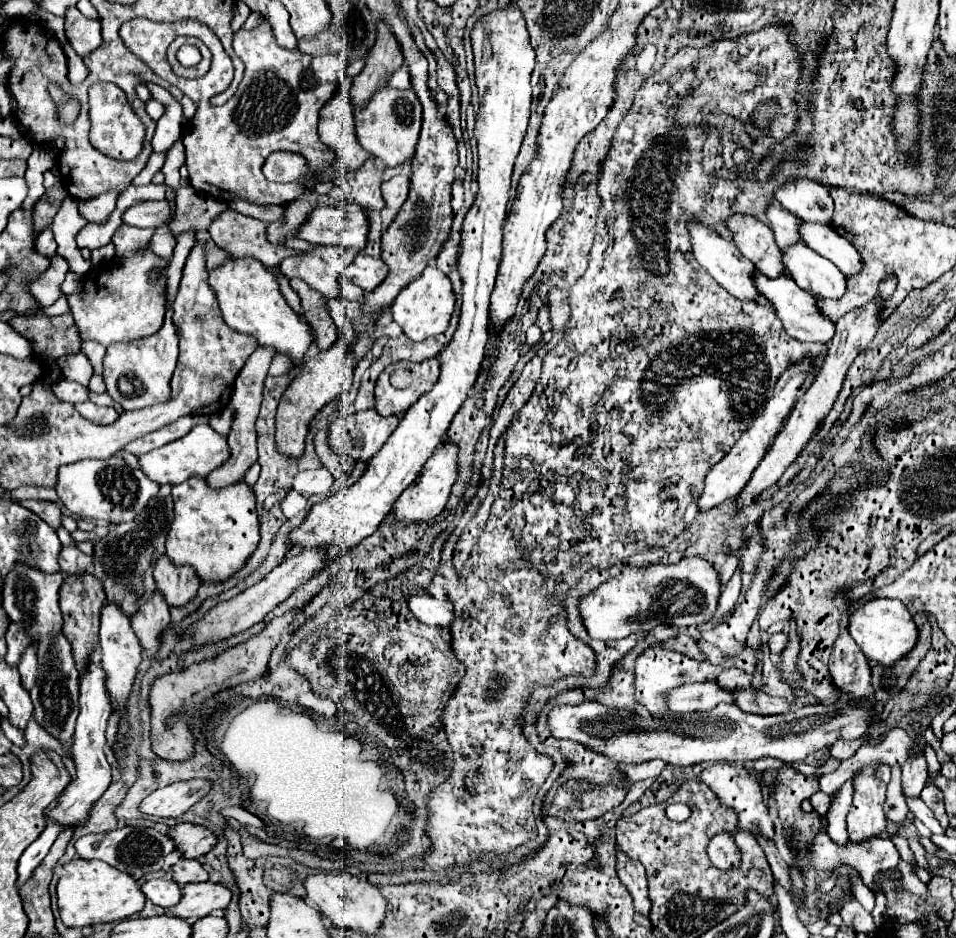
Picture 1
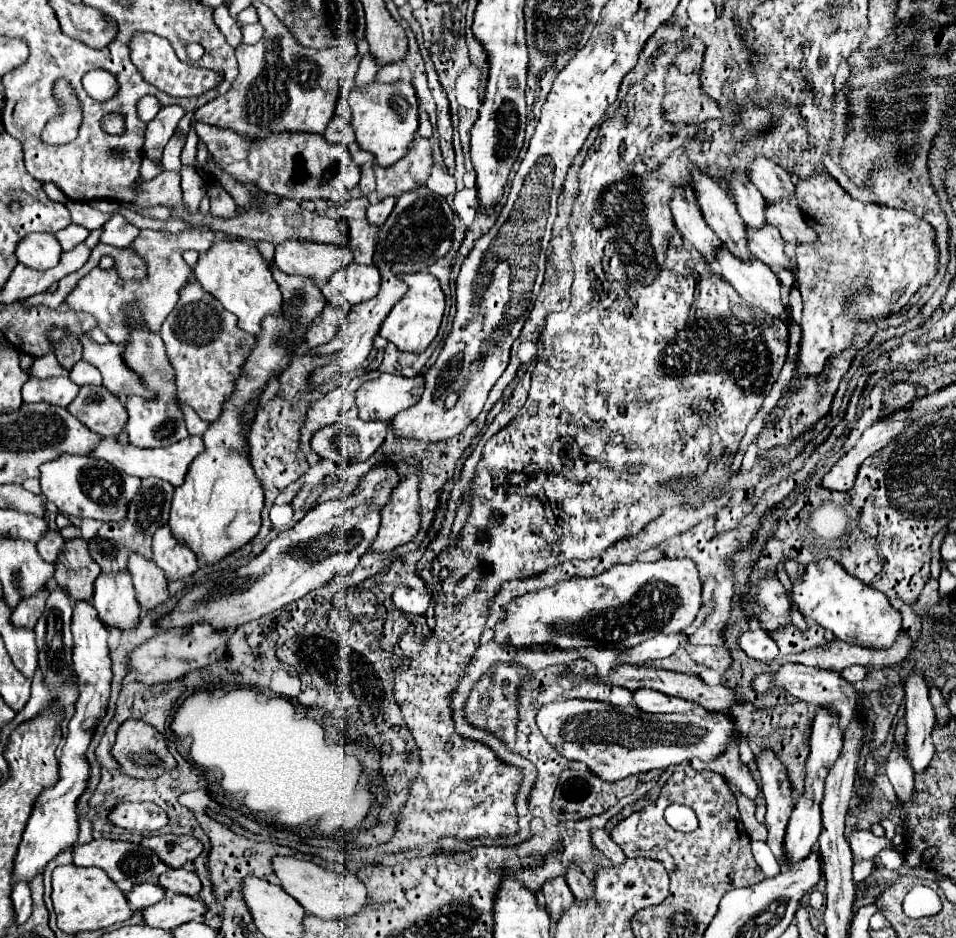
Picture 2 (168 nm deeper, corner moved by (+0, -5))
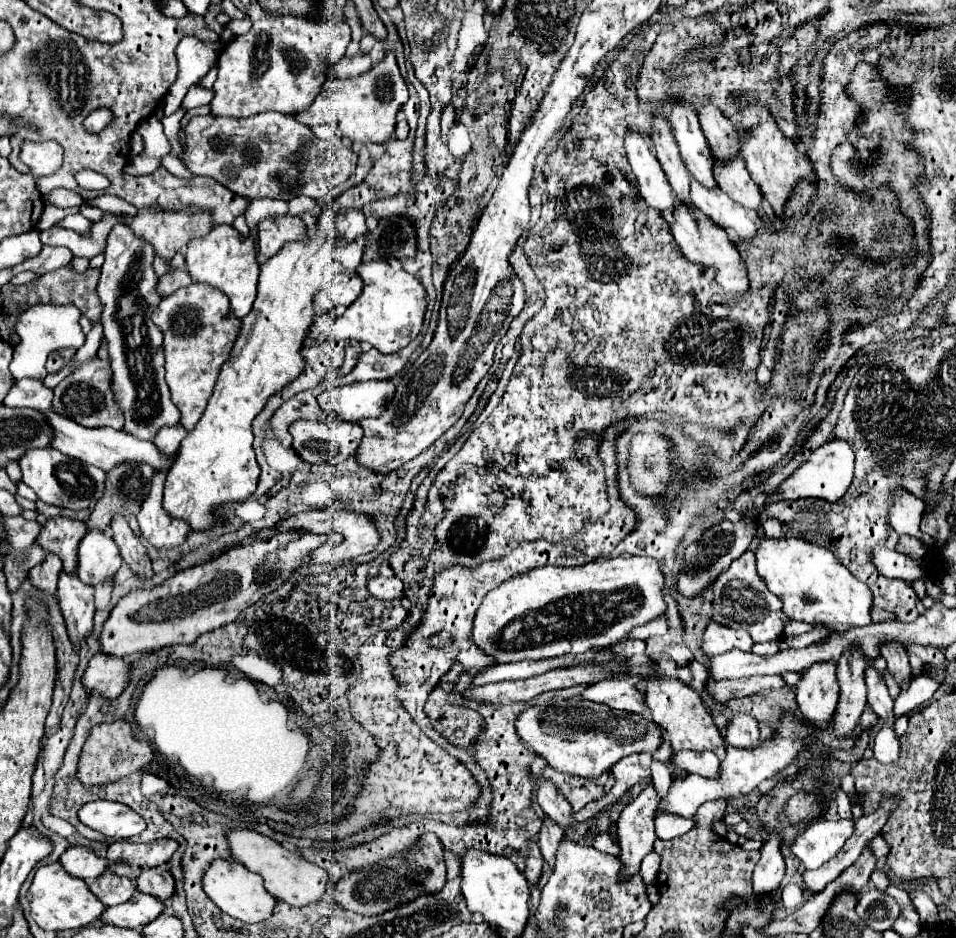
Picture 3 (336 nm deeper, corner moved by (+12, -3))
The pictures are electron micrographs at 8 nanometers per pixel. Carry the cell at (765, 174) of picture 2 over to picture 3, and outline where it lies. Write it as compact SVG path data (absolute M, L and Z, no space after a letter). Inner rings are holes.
M707 104L699 108L697 118L701 122L701 130L715 158L727 158L739 154L739 132L717 106Z

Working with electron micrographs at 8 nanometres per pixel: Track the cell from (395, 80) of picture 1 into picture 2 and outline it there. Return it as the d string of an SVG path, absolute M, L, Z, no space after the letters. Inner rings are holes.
M387 64L387 66L379 68L375 80L383 82L383 84L393 84L393 82L401 80L401 68L397 64Z

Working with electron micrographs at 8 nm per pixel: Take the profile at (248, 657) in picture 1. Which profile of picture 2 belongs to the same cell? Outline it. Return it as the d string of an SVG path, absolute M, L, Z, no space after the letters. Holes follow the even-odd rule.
M127 720L121 724L113 746L113 756L121 762L121 770L133 778L159 778L163 772L177 766L173 754L165 746L163 736L145 720Z

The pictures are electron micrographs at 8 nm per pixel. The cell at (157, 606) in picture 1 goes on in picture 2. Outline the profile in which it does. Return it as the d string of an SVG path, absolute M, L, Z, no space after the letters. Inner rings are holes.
M131 556L127 570L133 578L137 602L143 610L155 610L169 598L165 574L155 566L155 562L147 562L141 556Z

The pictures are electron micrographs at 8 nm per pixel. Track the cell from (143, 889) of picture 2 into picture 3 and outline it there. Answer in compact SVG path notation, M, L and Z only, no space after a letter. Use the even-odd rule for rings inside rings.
M103 872L101 876L97 876L97 880L91 880L87 886L105 906L127 902L137 890L133 880L125 876L117 876L113 872Z

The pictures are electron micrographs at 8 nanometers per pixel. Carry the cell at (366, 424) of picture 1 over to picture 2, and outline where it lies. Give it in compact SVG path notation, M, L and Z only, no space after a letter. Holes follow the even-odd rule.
M361 418L321 428L311 438L311 448L331 462L363 462L385 442L385 422L365 422Z

